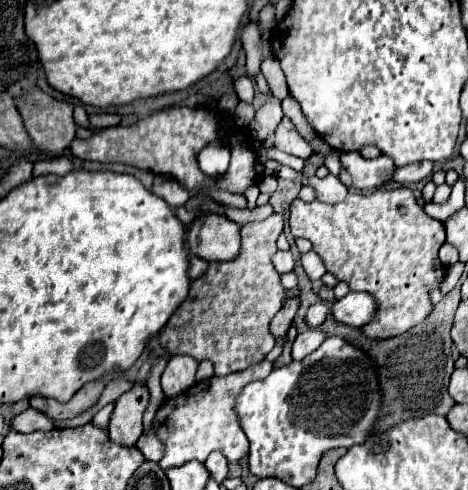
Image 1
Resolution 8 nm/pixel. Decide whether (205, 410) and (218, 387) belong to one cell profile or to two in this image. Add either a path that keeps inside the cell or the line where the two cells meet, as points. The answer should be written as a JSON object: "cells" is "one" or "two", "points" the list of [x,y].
{"cells":"one","points":[[218,402]]}

